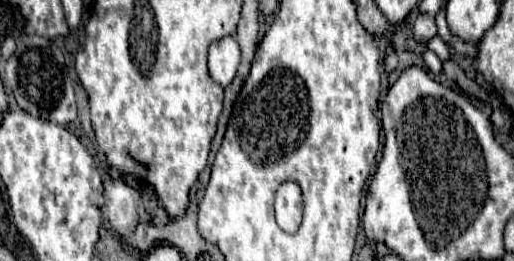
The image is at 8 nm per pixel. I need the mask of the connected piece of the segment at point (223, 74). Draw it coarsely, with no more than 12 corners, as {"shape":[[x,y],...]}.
{"shape":[[233,36],[209,46],[207,68],[223,88],[235,78],[241,52]]}

